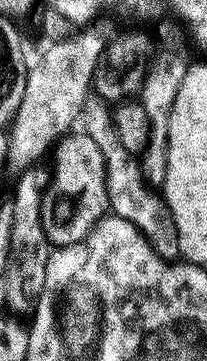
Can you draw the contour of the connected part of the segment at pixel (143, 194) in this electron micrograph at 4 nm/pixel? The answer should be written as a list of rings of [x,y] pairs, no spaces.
[[[94,102],[87,107],[87,110],[89,109],[88,119],[85,120],[82,130],[83,133],[90,136],[90,140],[94,140],[94,144],[98,144],[104,157],[102,177],[107,205],[109,207],[112,205],[111,213],[117,218],[126,218],[139,227],[145,238],[148,239],[148,243],[155,247],[159,254],[175,255],[178,250],[176,225],[172,215],[168,213],[168,207],[163,197],[157,191],[155,194],[147,186],[149,183],[146,181],[143,165],[120,142],[119,136],[116,134],[116,125],[113,122],[113,111],[107,110],[100,102]]]

